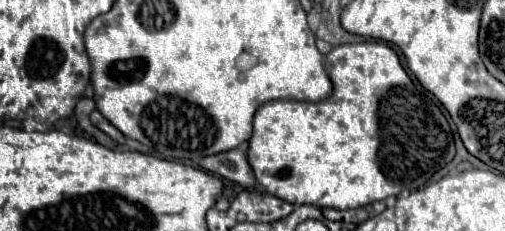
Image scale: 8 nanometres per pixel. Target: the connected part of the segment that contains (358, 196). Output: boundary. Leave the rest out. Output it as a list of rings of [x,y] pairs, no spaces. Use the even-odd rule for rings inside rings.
[[[366,40],[359,43],[342,44],[332,48],[326,58],[324,58],[324,66],[326,66],[326,72],[330,74],[330,80],[334,84],[334,90],[332,94],[322,100],[322,102],[290,102],[290,100],[272,100],[272,102],[266,102],[258,108],[258,112],[254,114],[254,132],[250,136],[250,142],[248,142],[248,162],[250,162],[250,168],[254,172],[254,178],[256,182],[272,196],[280,198],[280,200],[286,200],[294,206],[302,206],[302,204],[312,204],[312,206],[318,206],[318,208],[336,208],[336,210],[350,210],[350,208],[360,208],[360,206],[366,206],[366,204],[372,204],[376,200],[384,200],[388,196],[398,196],[400,192],[404,190],[418,190],[422,188],[434,172],[438,172],[442,166],[446,166],[454,154],[456,154],[456,148],[454,148],[454,138],[452,138],[452,130],[448,126],[448,120],[446,116],[442,114],[442,108],[434,102],[434,98],[428,94],[428,92],[418,92],[414,82],[408,78],[406,70],[402,68],[396,52],[388,46],[388,44],[382,44],[382,41]]]

